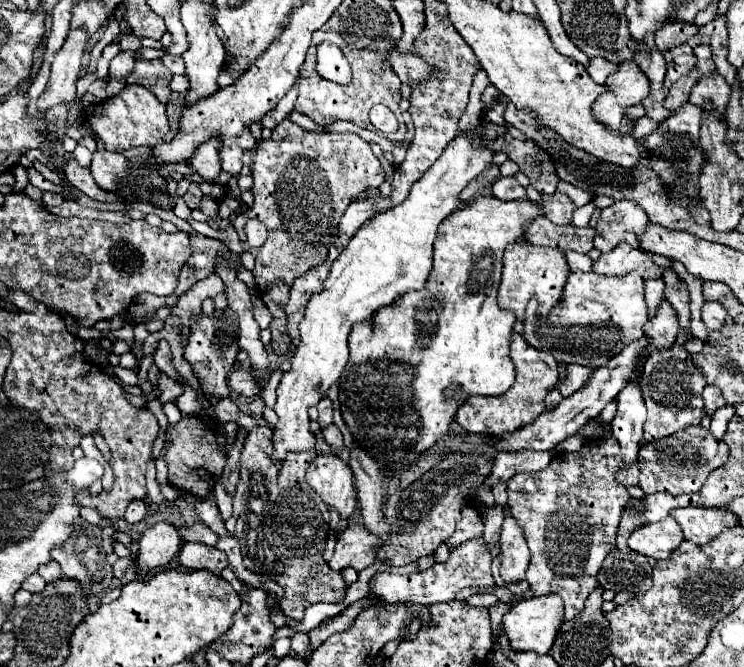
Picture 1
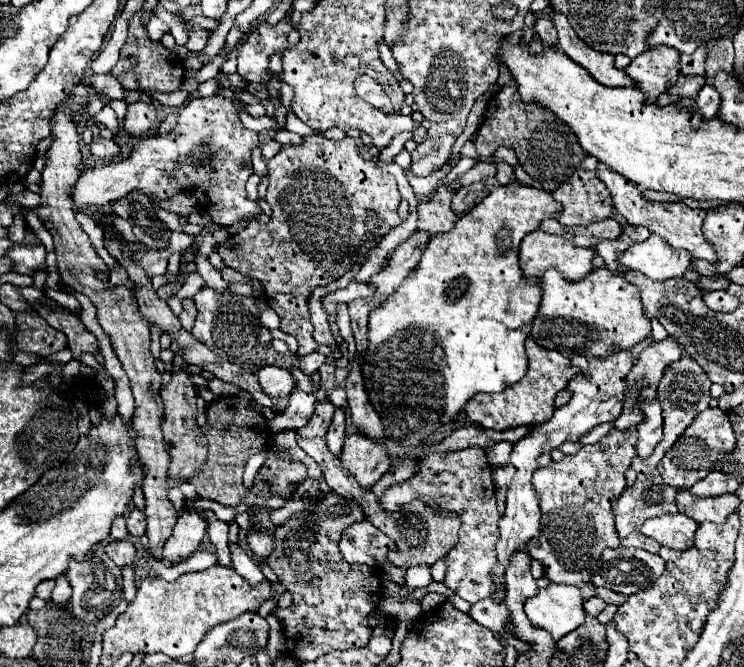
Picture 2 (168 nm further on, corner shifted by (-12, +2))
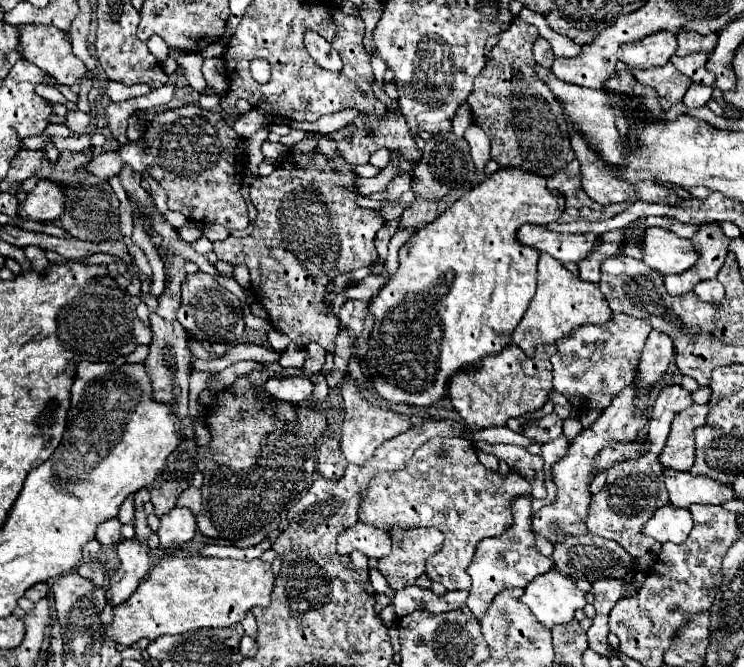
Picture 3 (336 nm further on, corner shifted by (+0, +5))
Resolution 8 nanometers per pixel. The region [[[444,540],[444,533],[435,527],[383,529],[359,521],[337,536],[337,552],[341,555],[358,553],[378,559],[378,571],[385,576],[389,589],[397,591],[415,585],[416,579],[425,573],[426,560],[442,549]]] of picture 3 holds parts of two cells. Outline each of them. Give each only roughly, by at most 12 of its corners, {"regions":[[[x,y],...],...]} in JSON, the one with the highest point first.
{"regions":[[[362,522],[337,536],[341,555],[380,559],[391,551],[387,529]],[[435,527],[387,529],[391,551],[378,559],[389,589],[414,586],[442,549]]]}

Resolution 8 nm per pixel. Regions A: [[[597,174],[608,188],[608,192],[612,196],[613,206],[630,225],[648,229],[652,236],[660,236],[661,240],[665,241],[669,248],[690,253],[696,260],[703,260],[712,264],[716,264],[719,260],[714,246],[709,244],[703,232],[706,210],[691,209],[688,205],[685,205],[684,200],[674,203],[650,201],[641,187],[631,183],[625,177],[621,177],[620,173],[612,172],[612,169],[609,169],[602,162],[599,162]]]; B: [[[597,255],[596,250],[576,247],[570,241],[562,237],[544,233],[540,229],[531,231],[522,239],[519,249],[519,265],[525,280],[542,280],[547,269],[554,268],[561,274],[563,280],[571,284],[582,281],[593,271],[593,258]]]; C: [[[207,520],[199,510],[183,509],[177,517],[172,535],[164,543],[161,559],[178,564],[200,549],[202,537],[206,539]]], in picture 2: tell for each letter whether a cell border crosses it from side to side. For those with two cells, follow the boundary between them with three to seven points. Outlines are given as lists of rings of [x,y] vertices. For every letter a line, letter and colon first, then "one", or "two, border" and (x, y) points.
A: one
B: one
C: one

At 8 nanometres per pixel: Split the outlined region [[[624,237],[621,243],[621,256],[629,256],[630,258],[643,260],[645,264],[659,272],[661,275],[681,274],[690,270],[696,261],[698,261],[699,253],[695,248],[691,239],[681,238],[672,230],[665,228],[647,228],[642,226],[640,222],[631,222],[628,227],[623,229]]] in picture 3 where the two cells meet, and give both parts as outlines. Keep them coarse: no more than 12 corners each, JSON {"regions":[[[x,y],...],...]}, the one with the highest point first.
{"regions":[[[646,226],[623,229],[621,256],[643,260]],[[647,228],[643,261],[661,275],[690,270],[691,239]]]}

